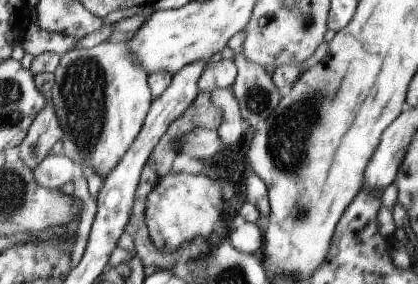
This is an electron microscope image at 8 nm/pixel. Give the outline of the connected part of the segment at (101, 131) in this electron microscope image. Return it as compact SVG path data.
M107 40L90 49L69 50L61 55L60 63L54 72L54 84L49 98L53 102L53 109L63 132L62 155L73 162L76 170L81 167L81 163L85 163L93 167L99 175L107 177L119 165L119 161L142 130L154 100L147 81L149 76L141 65L135 63L126 42L109 43Z

